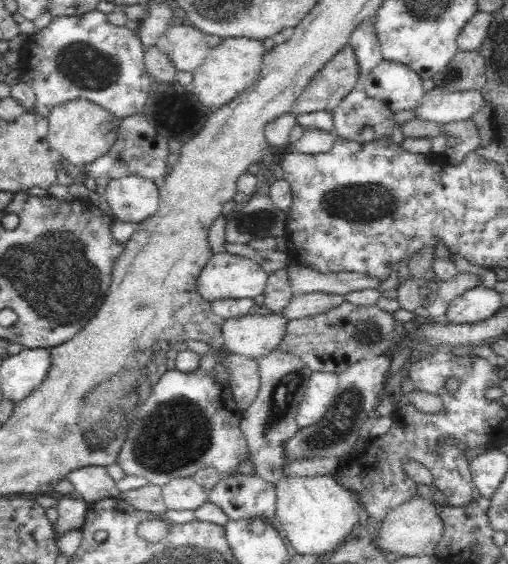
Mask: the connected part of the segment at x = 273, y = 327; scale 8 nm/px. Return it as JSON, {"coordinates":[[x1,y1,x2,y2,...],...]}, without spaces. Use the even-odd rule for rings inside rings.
{"coordinates":[[282,312,230,318,221,326,223,346,229,352,257,359,277,348,288,322]]}

